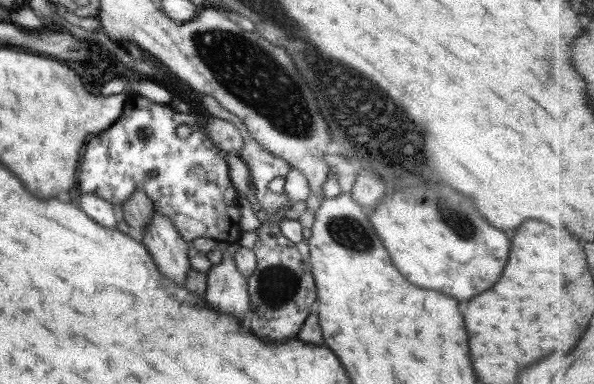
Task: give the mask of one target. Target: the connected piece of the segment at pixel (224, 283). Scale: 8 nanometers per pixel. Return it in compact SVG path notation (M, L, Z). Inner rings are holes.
M238 242L228 244L221 262L208 269L205 295L211 309L232 315L239 321L251 309L247 277L238 271L234 259L240 246Z

